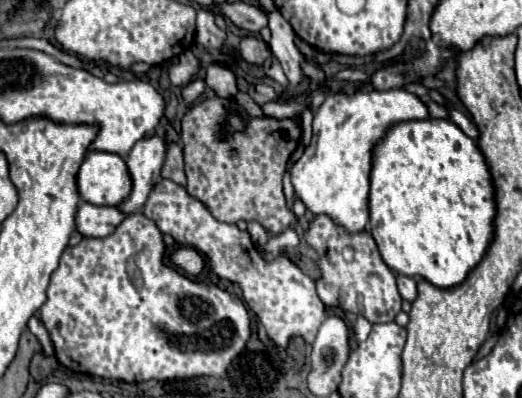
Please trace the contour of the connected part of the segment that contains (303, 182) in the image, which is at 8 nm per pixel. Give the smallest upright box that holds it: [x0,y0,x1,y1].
[292,90,430,232]

